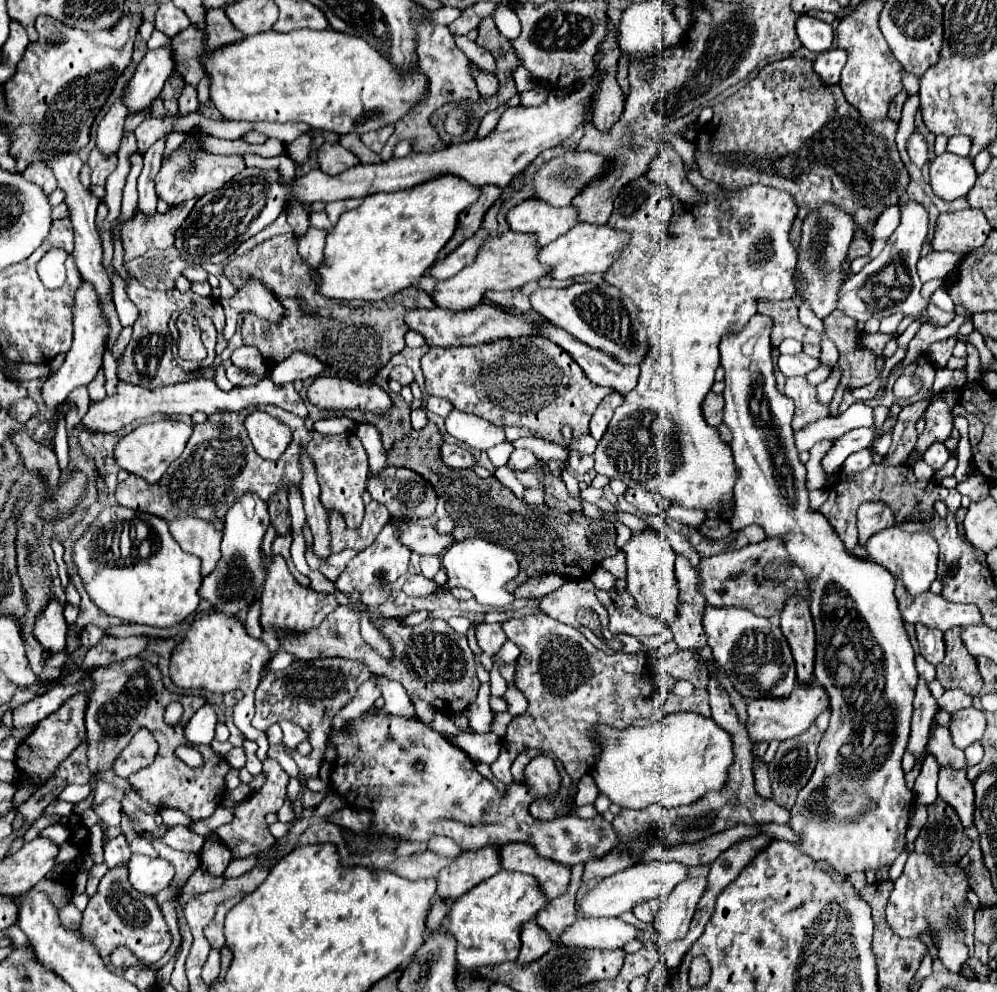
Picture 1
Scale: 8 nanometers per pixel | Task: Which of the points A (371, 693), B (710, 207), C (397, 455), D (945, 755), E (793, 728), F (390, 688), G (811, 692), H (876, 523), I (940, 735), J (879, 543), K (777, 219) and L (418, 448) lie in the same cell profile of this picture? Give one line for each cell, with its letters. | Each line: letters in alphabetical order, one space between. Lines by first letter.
A
B K
C L
D I
E G
F
H
J

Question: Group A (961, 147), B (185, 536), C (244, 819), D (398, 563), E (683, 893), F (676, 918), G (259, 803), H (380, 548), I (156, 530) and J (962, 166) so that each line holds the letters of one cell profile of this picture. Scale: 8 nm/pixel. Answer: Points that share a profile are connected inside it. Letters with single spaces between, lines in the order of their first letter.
A
B
C G
D H
E F
I
J

